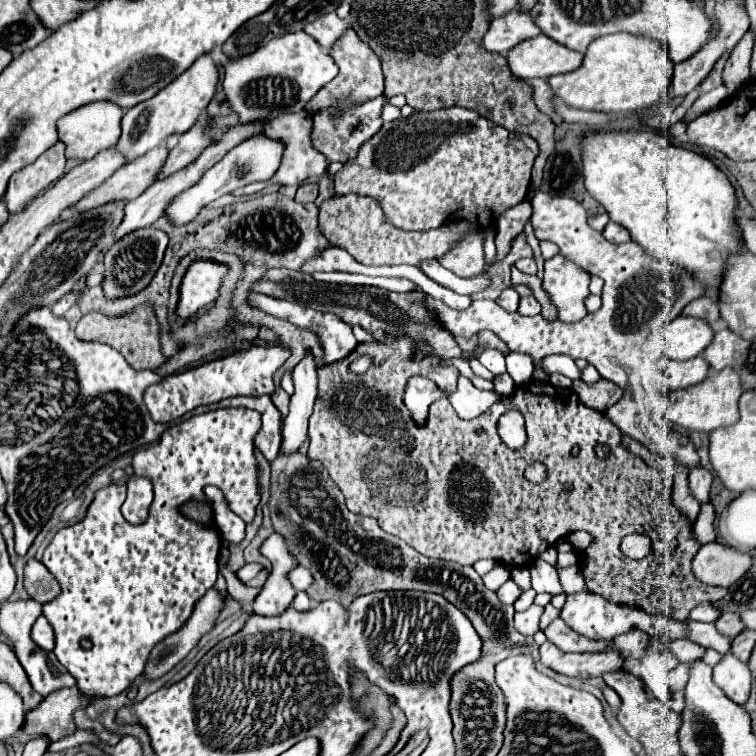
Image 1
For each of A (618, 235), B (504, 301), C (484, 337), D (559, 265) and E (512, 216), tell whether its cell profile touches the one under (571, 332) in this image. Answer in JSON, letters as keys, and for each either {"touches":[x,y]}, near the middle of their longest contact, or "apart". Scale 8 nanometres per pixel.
{"A":{"touches":[612,242]},"B":{"touches":[504,309]},"C":{"touches":[497,336]},"D":{"touches":[575,263]},"E":{"touches":[530,209]}}

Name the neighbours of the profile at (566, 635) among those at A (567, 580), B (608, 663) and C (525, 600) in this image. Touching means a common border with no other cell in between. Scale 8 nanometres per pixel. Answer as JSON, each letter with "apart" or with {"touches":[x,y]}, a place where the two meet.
{"A":"apart","B":{"touches":[577,651]},"C":"apart"}

